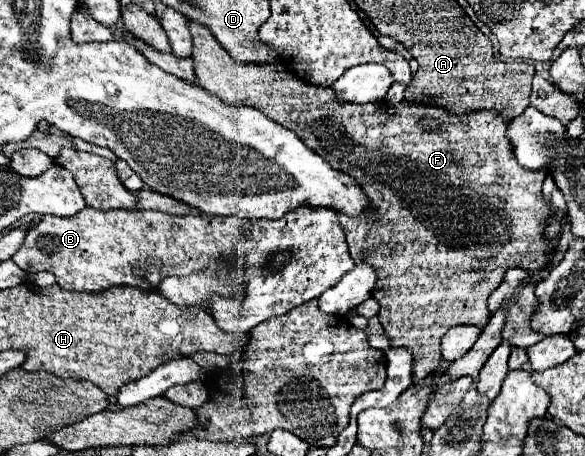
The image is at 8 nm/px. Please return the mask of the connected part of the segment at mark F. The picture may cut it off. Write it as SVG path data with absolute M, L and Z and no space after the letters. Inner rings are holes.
M191 22L191 36L193 36L193 62L195 62L195 74L197 74L197 82L201 88L205 88L209 94L217 96L221 102L227 102L231 106L253 106L257 110L261 110L267 118L271 118L273 122L281 124L283 128L291 128L295 130L295 134L311 148L315 150L321 158L325 158L335 170L341 170L349 176L353 176L357 180L357 184L361 186L361 190L365 192L365 196L369 198L369 214L363 216L347 216L343 212L337 212L337 218L345 230L347 236L347 244L349 244L349 252L351 258L355 260L355 264L369 264L375 268L377 274L377 282L373 288L373 298L379 302L379 322L385 330L385 334L391 340L391 346L407 346L413 350L413 378L415 382L423 380L425 376L429 376L441 360L441 338L445 336L445 332L453 326L459 324L475 324L479 328L483 328L489 320L489 310L487 310L487 296L493 292L493 288L497 288L497 284L501 284L503 274L507 268L519 266L523 270L529 272L539 272L541 268L545 268L551 262L551 252L555 250L555 246L545 244L543 240L543 228L545 228L545 220L549 218L549 206L541 196L541 184L547 176L545 170L527 170L523 166L517 164L513 152L511 152L511 144L509 138L505 138L505 128L507 128L507 120L503 120L501 116L497 116L495 112L489 110L481 110L481 112L467 112L463 116L455 116L449 114L443 108L431 108L431 106L421 106L421 104L411 104L411 102L399 102L399 104L389 104L389 102L377 102L377 104L343 104L337 102L333 96L331 88L323 88L323 86L315 86L315 84L307 84L303 80L299 80L295 74L291 72L281 72L275 70L279 68L277 64L255 64L255 62L237 62L233 60L233 56L229 56L229 52L215 40L215 36L209 32L209 28L205 28L203 24ZM419 116L435 116L437 120L441 120L441 130L437 132L427 132L417 124Z

